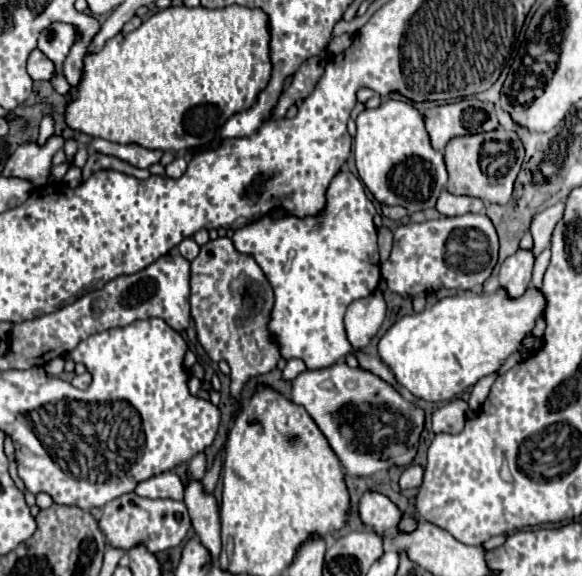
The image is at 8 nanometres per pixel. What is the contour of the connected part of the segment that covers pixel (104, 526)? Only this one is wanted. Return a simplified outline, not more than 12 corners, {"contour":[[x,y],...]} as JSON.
{"contour":[[138,498],[104,506],[106,542],[160,554],[192,526],[184,502]]}

